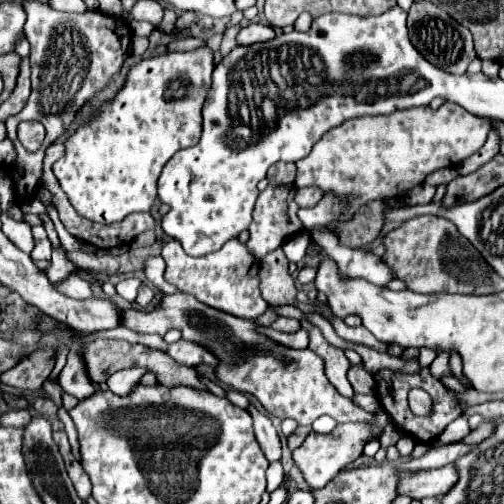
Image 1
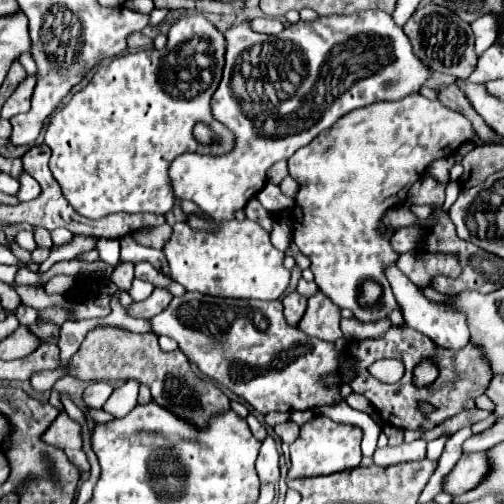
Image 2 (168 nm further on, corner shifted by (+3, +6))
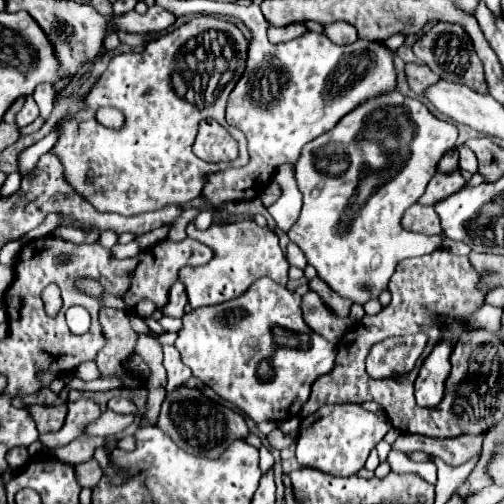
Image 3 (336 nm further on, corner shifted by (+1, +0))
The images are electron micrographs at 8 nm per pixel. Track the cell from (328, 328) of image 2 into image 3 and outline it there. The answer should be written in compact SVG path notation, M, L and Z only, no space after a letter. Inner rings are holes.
M314 278L314 280L310 280L308 286L326 302L326 306L330 306L330 310L334 310L334 316L336 316L336 318L344 318L344 316L350 314L352 302L346 300L346 298L340 298L338 294L334 294L334 292L326 286L326 282L322 282L320 278Z

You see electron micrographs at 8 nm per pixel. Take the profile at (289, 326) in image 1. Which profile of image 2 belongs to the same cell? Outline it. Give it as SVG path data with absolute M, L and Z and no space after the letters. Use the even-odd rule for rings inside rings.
M292 292L292 294L286 294L282 304L284 304L284 318L288 320L288 324L298 324L304 316L304 310L306 310L306 296L300 296L298 292Z

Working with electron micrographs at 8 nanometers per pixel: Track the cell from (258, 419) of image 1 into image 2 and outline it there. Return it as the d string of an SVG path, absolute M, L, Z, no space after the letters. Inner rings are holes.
M270 436L262 442L260 456L256 460L256 472L258 472L260 482L266 482L266 484L278 482L278 476L280 476L280 472L278 472L278 450L276 450L276 444Z

